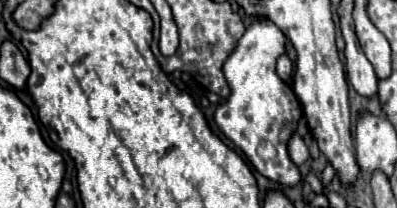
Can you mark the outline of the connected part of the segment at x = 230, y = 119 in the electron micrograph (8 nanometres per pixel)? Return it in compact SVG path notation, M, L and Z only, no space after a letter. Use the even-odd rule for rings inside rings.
M255 18L253 24L245 30L237 48L229 54L223 64L223 74L231 88L231 96L219 104L215 112L215 122L221 132L239 150L245 152L245 156L263 176L285 186L295 186L301 176L299 168L291 162L287 154L287 142L297 130L303 110L293 90L275 72L275 62L281 54L285 54L285 34L271 20ZM261 140L267 140L275 146L275 158L263 160L257 154L257 146L261 144Z

